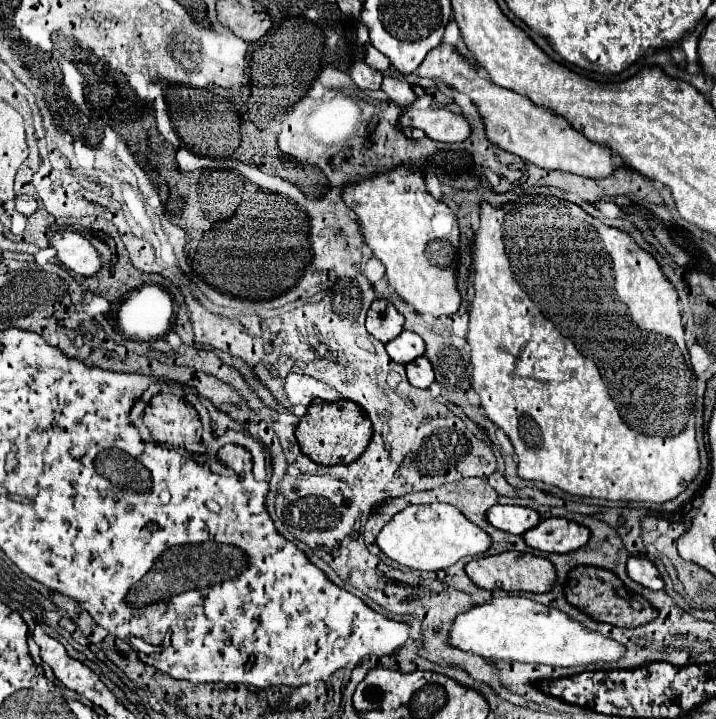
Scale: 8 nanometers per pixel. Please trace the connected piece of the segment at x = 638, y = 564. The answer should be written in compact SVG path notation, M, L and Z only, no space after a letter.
M630 557L626 563L626 573L632 581L644 585L646 589L652 589L652 591L664 589L664 581L656 565L648 557Z

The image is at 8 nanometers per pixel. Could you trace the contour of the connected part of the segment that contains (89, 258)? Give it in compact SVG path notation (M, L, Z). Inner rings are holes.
M58 231L50 237L50 245L56 249L60 263L82 277L90 277L102 267L98 251L80 233Z

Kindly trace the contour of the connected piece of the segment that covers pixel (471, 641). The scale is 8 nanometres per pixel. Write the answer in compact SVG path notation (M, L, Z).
M492 597L482 605L460 613L448 633L448 645L494 661L542 663L552 667L574 667L596 661L612 663L624 655L624 647L596 631L588 631L566 613L540 605L526 597Z

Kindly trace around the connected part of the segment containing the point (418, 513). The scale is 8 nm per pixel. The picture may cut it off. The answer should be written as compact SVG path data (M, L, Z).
M432 503L412 505L396 513L382 527L380 535L376 537L376 545L386 557L400 565L418 571L440 571L454 565L462 557L482 555L492 545L492 539L478 525L470 523L456 507L446 503Z

